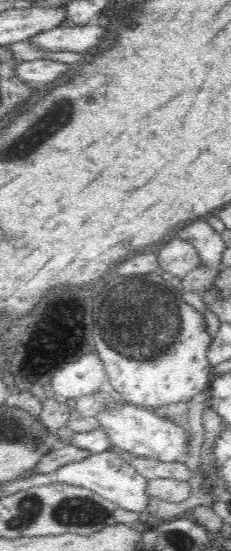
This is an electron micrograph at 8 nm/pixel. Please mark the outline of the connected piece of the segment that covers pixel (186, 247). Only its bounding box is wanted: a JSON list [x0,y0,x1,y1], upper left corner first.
[155,235,200,279]

